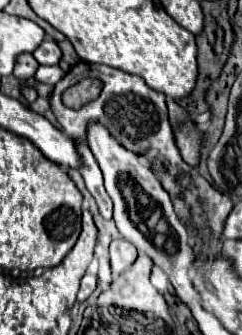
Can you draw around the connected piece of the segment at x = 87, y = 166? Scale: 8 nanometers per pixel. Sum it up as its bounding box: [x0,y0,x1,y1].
[74,139,112,219]

